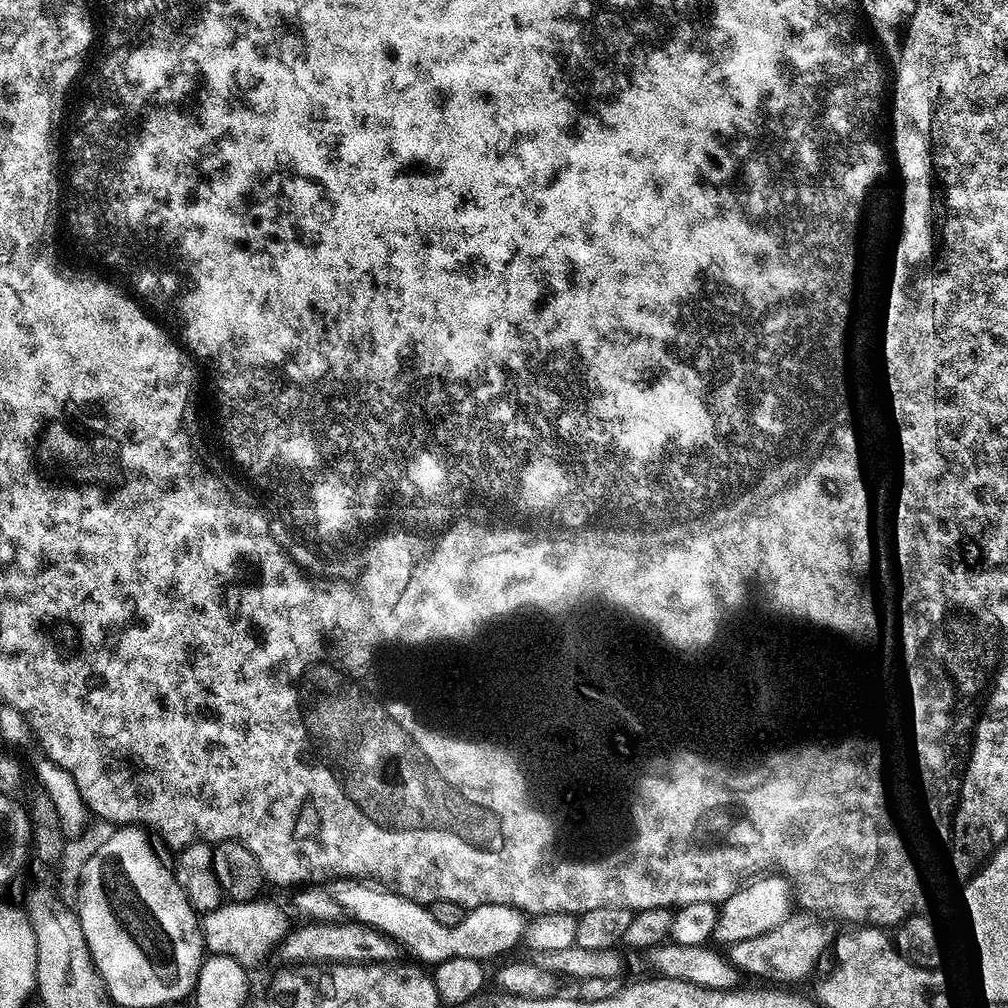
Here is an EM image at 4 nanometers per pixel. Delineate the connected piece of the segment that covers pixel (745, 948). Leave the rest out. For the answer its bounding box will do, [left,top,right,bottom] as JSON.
[726,914,830,986]

